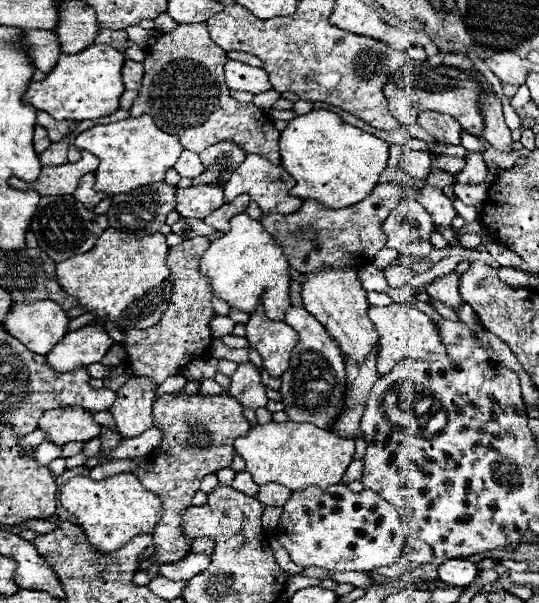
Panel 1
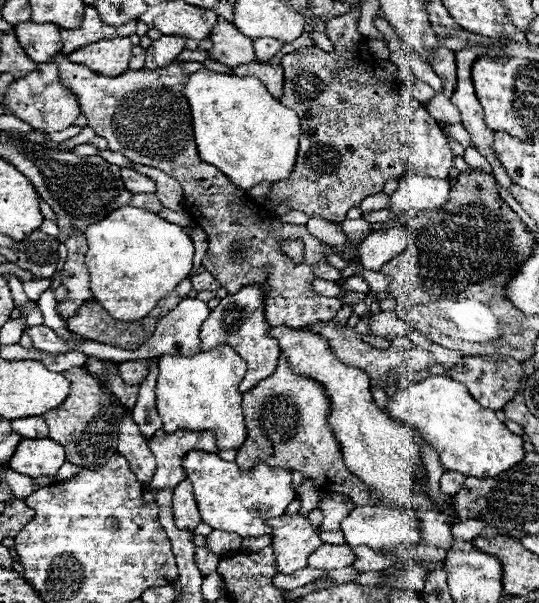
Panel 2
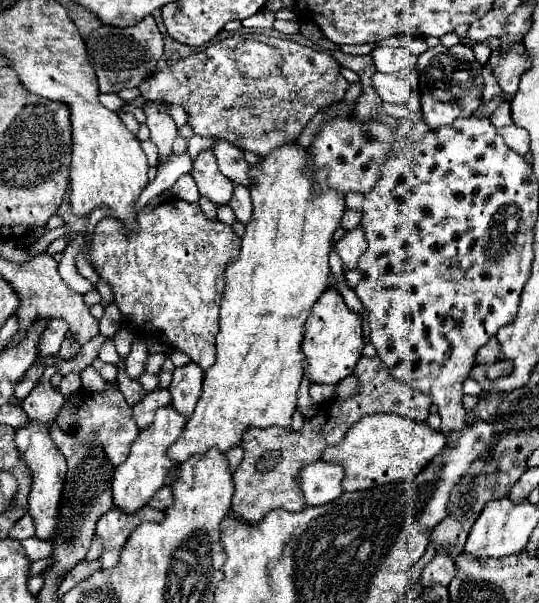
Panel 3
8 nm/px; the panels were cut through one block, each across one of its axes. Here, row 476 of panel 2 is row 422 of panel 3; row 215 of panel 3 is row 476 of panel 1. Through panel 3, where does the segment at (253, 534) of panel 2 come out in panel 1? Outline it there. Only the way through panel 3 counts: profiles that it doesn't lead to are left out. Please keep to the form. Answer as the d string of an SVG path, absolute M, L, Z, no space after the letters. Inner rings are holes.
M268 422L252 426L246 436L236 438L234 442L234 450L244 458L246 470L252 474L256 484L262 486L266 482L276 482L290 490L340 484L354 456L354 448L354 440L350 438L340 438L314 424L298 422Z

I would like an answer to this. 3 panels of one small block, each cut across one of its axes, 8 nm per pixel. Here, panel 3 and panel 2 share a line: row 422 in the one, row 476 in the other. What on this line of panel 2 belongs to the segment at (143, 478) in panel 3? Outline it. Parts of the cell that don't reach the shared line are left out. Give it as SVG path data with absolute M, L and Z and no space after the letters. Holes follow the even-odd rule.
M176 430L172 434L156 432L148 446L156 458L156 472L148 482L148 488L176 488L186 474L182 470L182 456L192 450L202 452L216 452L214 434L208 432L190 432L190 430Z

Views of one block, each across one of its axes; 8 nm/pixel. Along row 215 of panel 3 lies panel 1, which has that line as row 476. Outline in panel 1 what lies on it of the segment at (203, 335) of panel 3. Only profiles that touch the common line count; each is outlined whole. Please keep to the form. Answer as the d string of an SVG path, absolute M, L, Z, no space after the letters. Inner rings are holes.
M182 392L166 394L154 402L154 424L162 428L164 438L160 446L148 456L148 468L138 466L136 476L140 482L160 496L162 512L158 526L154 528L154 544L156 544L156 558L154 564L170 564L178 562L190 552L190 540L182 538L180 518L184 508L192 502L194 492L198 490L202 478L206 474L214 474L220 468L230 466L228 456L218 456L212 460L212 448L232 448L238 436L246 436L250 430L248 420L242 416L242 404L228 396L184 396Z

